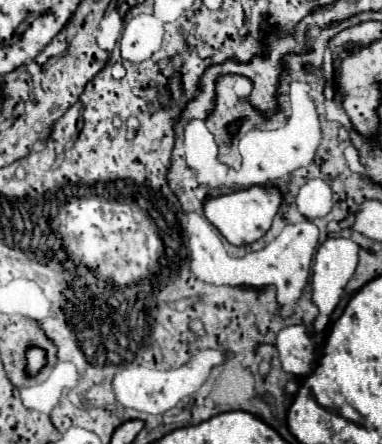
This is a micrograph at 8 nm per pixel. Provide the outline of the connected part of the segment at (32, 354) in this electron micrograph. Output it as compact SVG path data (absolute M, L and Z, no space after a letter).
M29 349L27 351L27 371L29 373L37 373L41 367L43 367L43 363L45 363L45 351L41 351L41 349Z

